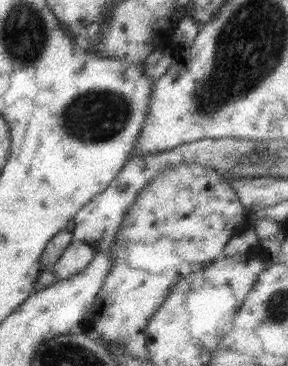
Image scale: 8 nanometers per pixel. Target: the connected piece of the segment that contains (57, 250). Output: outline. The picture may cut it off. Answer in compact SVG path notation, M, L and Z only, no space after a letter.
M196 141L181 144L172 150L166 150L154 154L134 153L130 160L124 165L124 168L114 177L114 180L108 185L105 191L97 194L87 202L81 210L74 215L74 230L68 232L66 230L58 232L48 244L44 254L40 258L40 271L53 271L54 264L60 260L60 256L64 254L66 248L72 241L80 241L86 243L94 249L95 253L106 253L111 249L118 227L128 212L128 209L133 206L138 193L156 176L162 169L177 165L182 161L193 163L196 156L192 154Z

